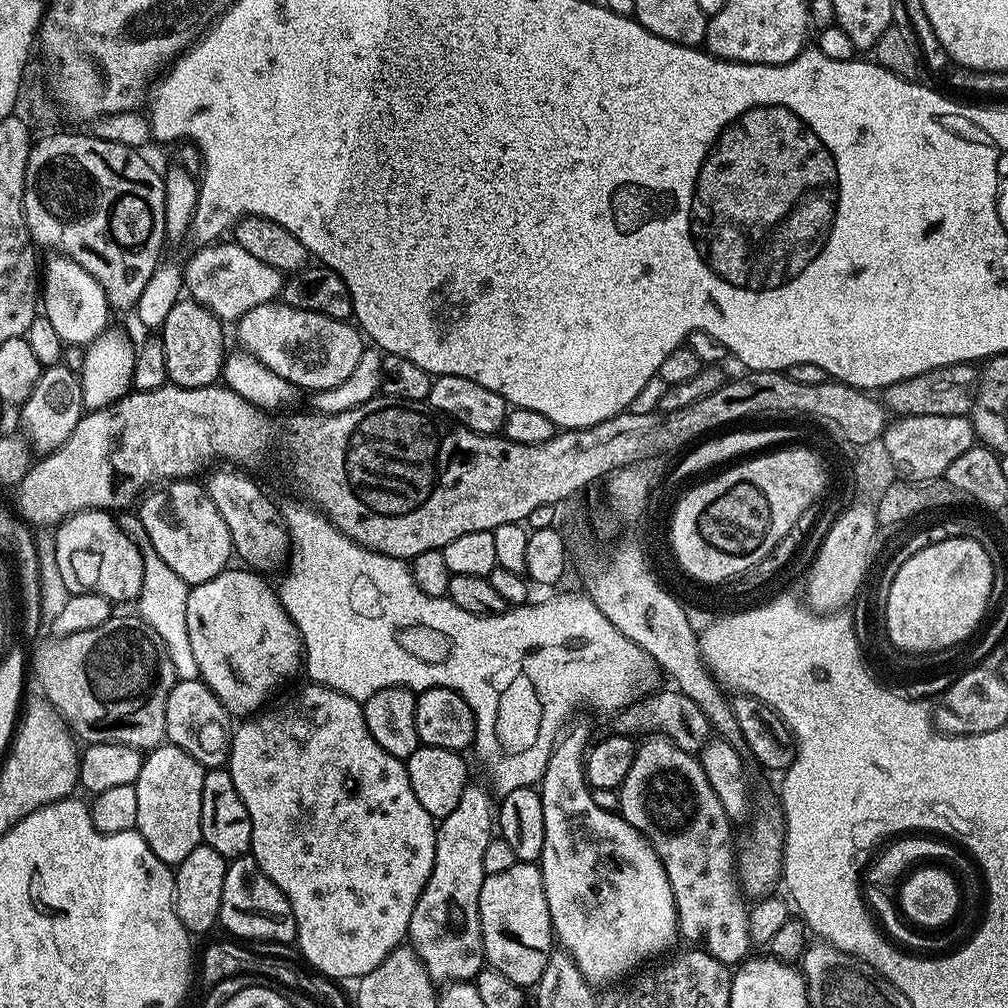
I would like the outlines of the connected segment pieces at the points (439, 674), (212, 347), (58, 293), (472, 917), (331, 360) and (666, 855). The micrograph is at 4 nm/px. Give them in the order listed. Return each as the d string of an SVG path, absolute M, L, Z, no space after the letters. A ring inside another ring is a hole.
M296 512L292 517L287 517L286 524L290 529L290 542L294 547L294 559L291 561L292 574L285 580L284 585L279 585L278 595L280 603L290 614L296 628L300 631L300 639L304 641L304 660L306 672L308 668L308 680L314 684L321 684L323 688L338 690L350 698L361 702L369 700L373 694L383 688L411 688L417 693L425 692L427 688L449 688L454 690L470 706L470 710L476 719L475 743L480 744L480 764L488 775L488 784L497 792L497 797L510 794L510 790L530 788L539 785L544 777L546 766L550 762L550 754L556 749L562 733L565 731L564 723L571 718L572 712L579 708L601 708L607 714L615 714L621 708L625 708L634 700L641 700L646 695L657 691L661 669L656 661L648 656L646 650L639 648L630 638L622 634L607 619L602 616L594 602L585 594L576 592L560 592L549 600L529 602L519 606L509 607L500 616L475 616L460 612L454 602L442 596L430 596L422 594L412 577L411 567L405 561L393 556L383 556L363 548L361 544L341 535L332 528L327 521L319 515L312 516L308 512Z
M181 298L167 314L162 327L166 350L166 370L171 383L179 388L205 388L216 384L224 371L224 328L221 319L193 298Z
M56 256L42 276L42 312L66 344L88 345L109 325L110 305L92 275L67 257Z
M469 786L462 794L458 806L454 806L452 813L439 821L436 830L434 870L430 870L430 878L418 898L418 906L414 906L414 914L410 914L407 943L416 952L417 959L424 965L429 979L433 982L439 982L439 980L468 982L479 976L485 967L478 898L485 878L482 853L493 839L494 804L491 804L485 794L476 789L476 786Z
M283 302L254 306L235 328L240 335L239 347L247 355L278 374L278 378L294 382L301 390L313 388L316 394L346 382L354 374L354 366L358 366L366 347L359 327L349 321L335 320Z
M645 739L636 749L634 766L619 793L619 815L652 843L670 878L680 917L679 935L701 940L708 953L724 964L739 965L753 943L748 934L748 908L736 896L730 878L730 815L714 794L699 759L666 739Z

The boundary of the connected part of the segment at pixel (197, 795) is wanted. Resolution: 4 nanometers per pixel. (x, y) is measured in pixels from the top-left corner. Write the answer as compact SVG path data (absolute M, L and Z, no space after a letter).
M165 742L144 756L144 765L135 782L138 794L138 822L135 831L140 833L146 846L150 846L156 858L164 864L181 864L186 854L190 854L190 850L202 842L202 782L205 771L199 762L177 744Z

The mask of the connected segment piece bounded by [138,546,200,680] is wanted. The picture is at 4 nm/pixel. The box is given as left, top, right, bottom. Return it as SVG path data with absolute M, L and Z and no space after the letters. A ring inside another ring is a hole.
M150 546L143 549L144 573L142 574L142 590L138 597L138 615L140 619L148 623L150 627L162 638L162 642L168 647L168 657L176 671L177 680L195 680L199 677L200 671L194 662L192 652L188 648L188 631L186 630L186 598L188 597L189 584Z

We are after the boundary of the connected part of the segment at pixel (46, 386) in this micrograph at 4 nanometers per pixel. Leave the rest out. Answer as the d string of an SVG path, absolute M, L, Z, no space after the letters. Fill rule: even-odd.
M61 362L55 364L53 368L43 369L30 398L25 400L19 409L20 424L24 427L33 450L40 452L36 454L47 454L62 446L62 442L66 442L70 434L74 434L74 426L78 426L80 417L85 411L79 375Z

